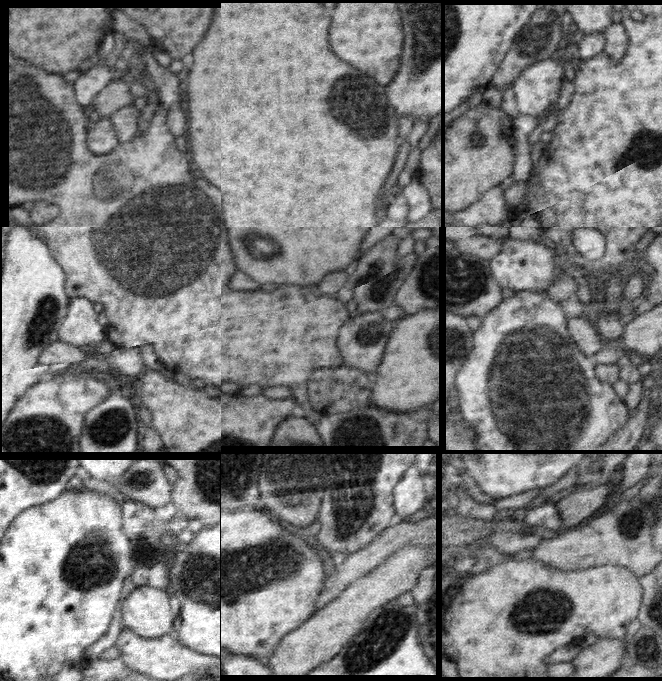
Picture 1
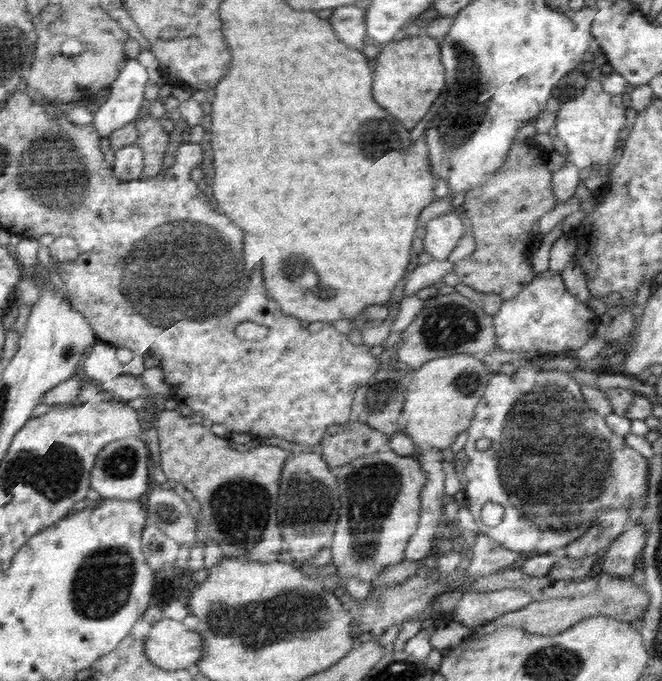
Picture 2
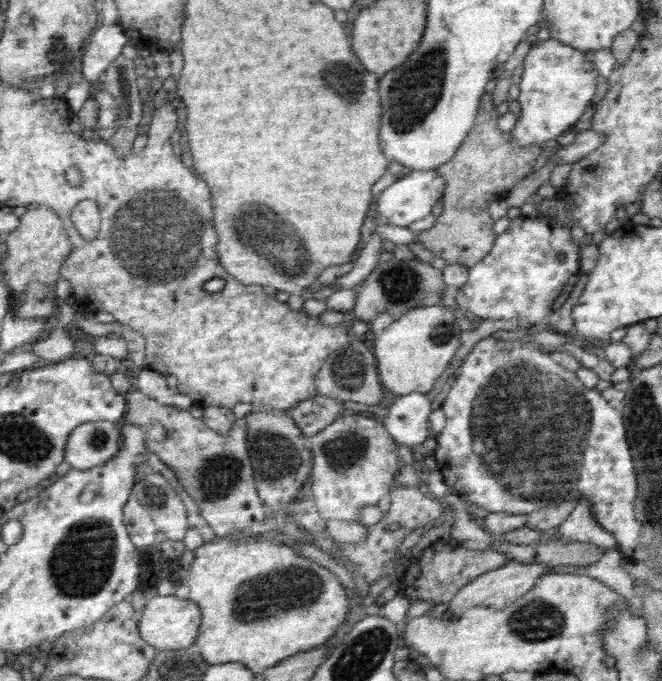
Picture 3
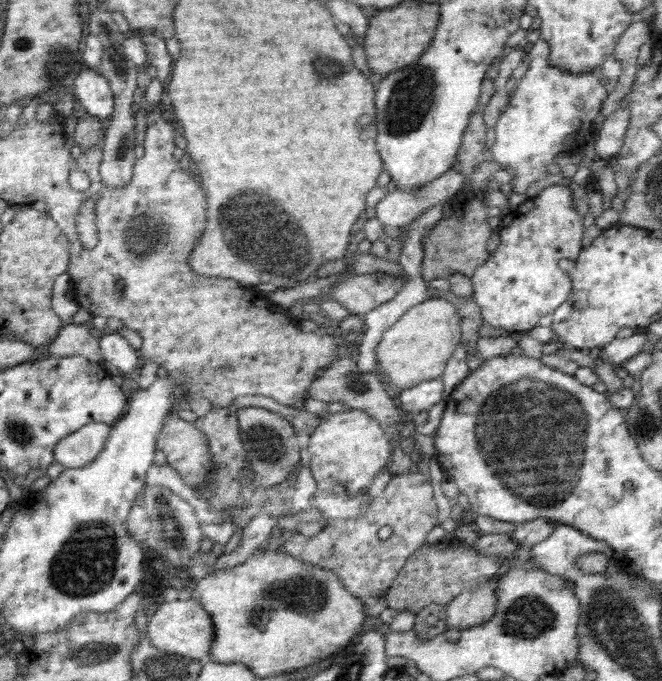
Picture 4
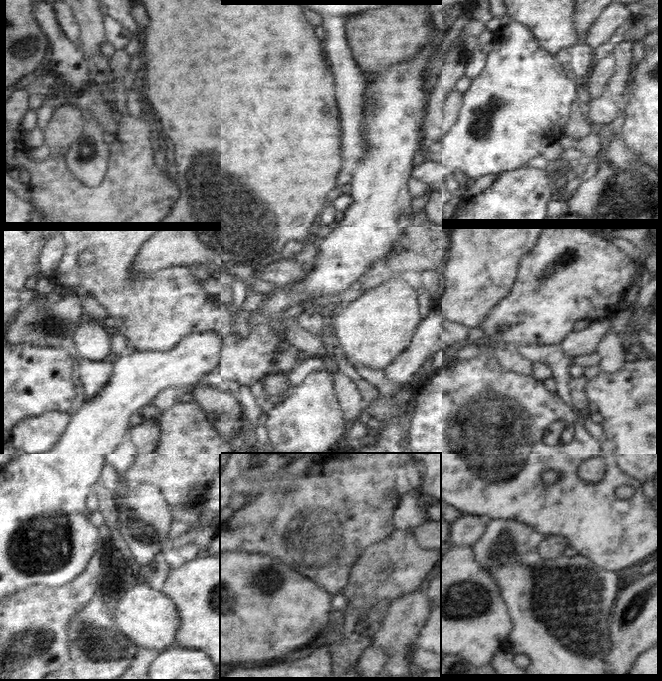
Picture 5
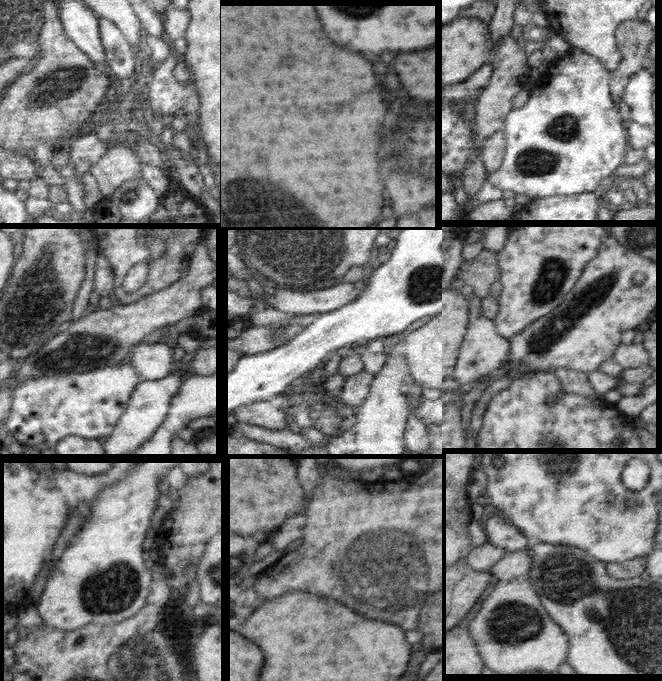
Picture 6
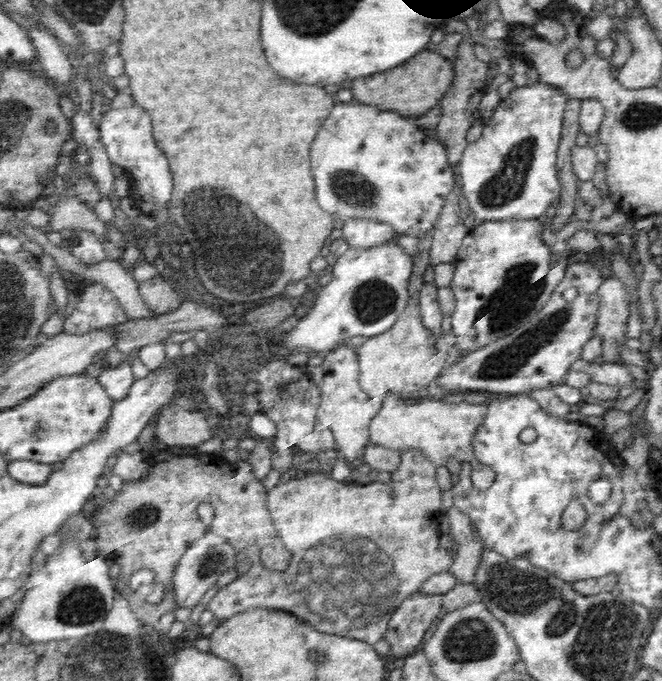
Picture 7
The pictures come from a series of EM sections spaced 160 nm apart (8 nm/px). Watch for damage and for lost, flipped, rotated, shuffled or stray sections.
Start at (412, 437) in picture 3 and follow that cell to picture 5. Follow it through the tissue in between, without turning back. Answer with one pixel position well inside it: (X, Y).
(440, 329)

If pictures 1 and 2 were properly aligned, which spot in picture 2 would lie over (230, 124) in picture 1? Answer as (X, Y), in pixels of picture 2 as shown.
(264, 163)

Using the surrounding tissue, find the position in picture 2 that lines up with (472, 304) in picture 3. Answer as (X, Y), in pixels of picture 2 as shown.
(502, 345)

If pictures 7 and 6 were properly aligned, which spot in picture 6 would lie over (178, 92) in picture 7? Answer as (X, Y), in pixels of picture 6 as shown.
(227, 72)

